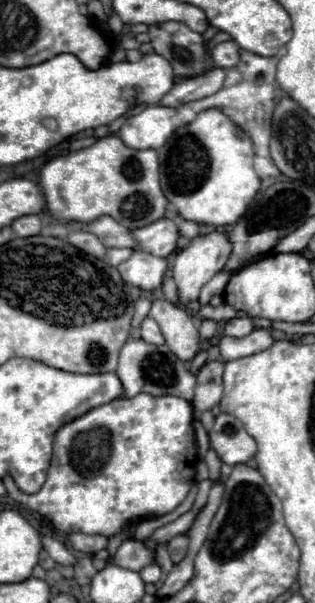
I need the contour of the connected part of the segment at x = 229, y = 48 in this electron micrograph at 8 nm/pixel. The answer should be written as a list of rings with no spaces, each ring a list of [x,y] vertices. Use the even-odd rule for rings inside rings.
[[[224,41],[224,43],[218,43],[214,49],[212,49],[212,59],[214,59],[214,65],[216,67],[236,67],[238,61],[240,61],[240,53],[238,53],[238,45],[234,41]]]

